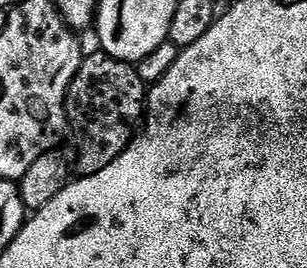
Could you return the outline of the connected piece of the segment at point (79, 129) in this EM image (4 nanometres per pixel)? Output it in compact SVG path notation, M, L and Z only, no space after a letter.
M103 52L95 53L89 53L80 63L78 72L72 83L68 85L68 91L64 97L66 126L70 131L70 138L72 134L72 146L76 149L74 170L80 176L97 174L102 172L102 168L106 168L106 164L114 164L114 160L122 156L124 149L136 137L146 114L146 84L138 76L135 65Z

